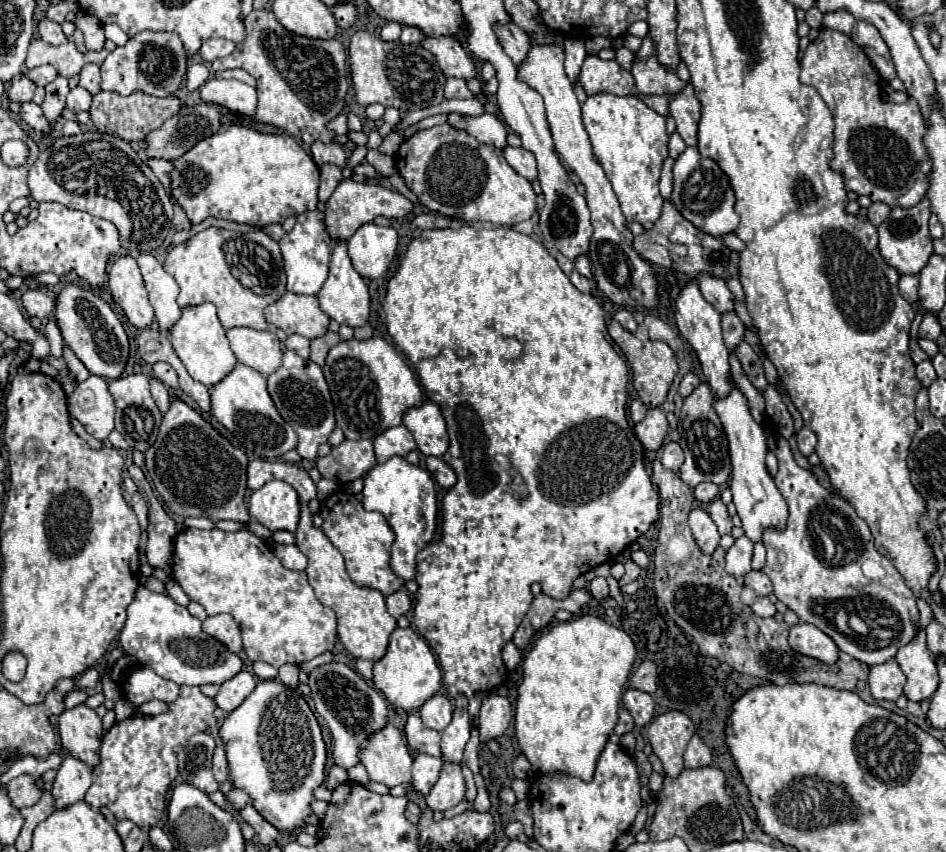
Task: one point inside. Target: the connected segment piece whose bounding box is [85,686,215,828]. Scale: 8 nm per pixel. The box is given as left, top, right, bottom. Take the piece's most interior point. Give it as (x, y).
(138, 762)

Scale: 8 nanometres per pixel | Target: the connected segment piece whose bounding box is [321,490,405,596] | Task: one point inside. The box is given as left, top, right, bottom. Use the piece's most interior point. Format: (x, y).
(364, 538)

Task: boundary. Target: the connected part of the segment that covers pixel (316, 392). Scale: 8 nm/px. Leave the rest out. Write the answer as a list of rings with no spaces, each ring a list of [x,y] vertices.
[[[283,352],[281,366],[267,376],[267,388],[269,396],[273,398],[281,418],[295,430],[299,442],[297,442],[297,452],[305,460],[315,460],[317,458],[317,448],[319,444],[327,442],[329,434],[335,428],[335,414],[333,414],[333,402],[329,396],[327,382],[323,378],[321,368],[305,360],[301,356],[295,356],[295,352]]]

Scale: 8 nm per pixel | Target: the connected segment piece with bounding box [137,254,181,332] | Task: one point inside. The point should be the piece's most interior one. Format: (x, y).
(162, 288)

